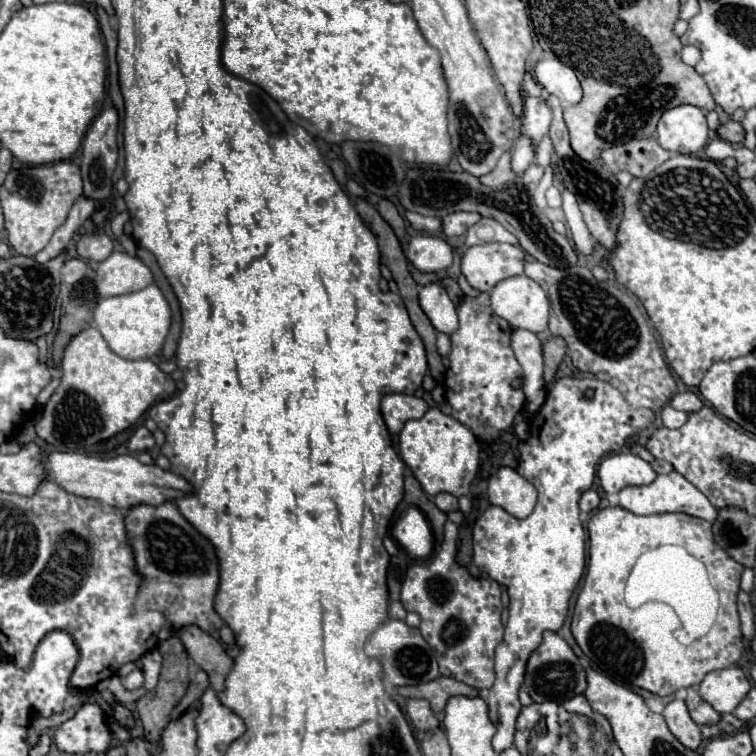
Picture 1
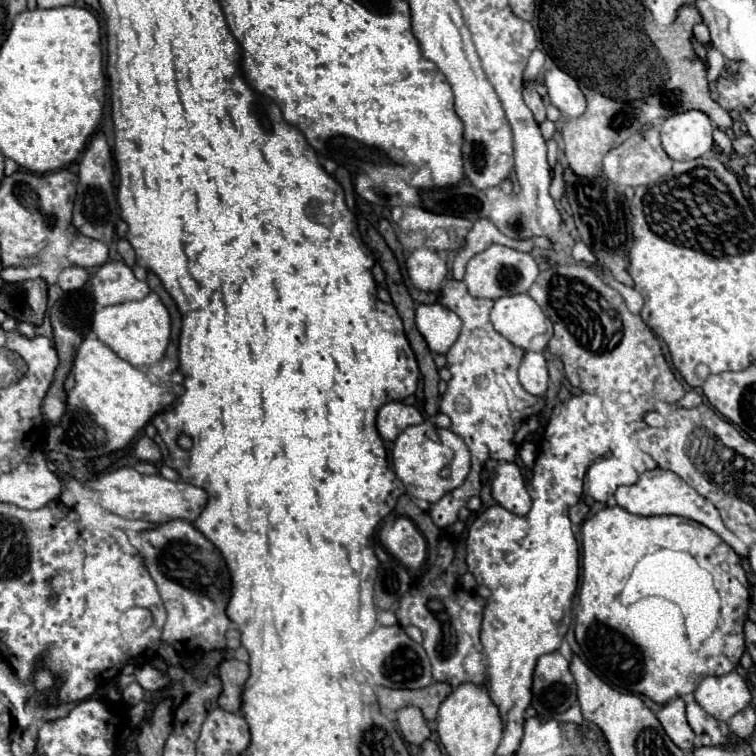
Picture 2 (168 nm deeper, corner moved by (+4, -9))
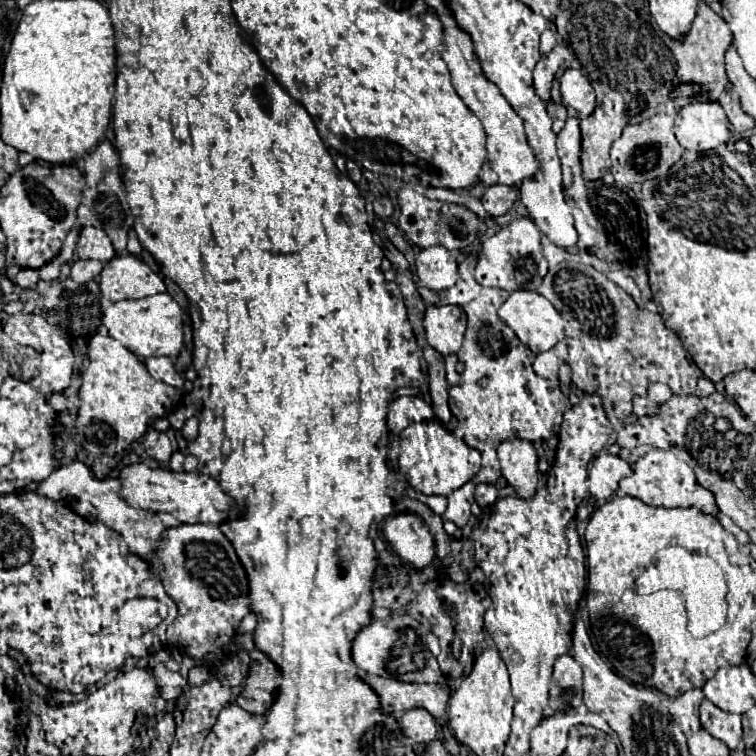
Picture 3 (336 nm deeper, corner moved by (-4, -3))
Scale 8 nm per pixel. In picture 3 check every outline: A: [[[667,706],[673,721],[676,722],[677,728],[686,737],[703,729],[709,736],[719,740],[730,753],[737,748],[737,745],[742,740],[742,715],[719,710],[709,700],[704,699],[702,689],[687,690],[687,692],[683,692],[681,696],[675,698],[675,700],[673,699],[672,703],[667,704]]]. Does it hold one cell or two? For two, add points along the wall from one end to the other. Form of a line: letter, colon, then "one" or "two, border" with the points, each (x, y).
A: two, border (704, 699), (698, 705), (697, 715), (701, 729)

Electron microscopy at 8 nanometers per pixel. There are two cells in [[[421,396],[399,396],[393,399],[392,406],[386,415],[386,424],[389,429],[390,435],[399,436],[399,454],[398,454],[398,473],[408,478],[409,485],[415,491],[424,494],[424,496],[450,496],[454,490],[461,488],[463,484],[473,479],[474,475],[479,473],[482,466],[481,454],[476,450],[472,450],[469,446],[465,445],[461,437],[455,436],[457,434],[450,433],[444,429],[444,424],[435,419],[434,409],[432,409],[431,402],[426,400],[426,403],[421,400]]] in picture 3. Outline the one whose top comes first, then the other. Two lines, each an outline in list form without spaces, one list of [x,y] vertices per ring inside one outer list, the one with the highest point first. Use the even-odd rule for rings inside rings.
[[[399,396],[393,399],[386,415],[386,424],[390,435],[399,436],[413,422],[424,422],[435,418],[431,402],[421,400],[421,396]]]
[[[437,419],[413,422],[400,432],[398,473],[408,478],[409,485],[424,496],[450,496],[454,490],[473,479],[482,466],[481,454],[465,445],[461,437],[444,429]]]

